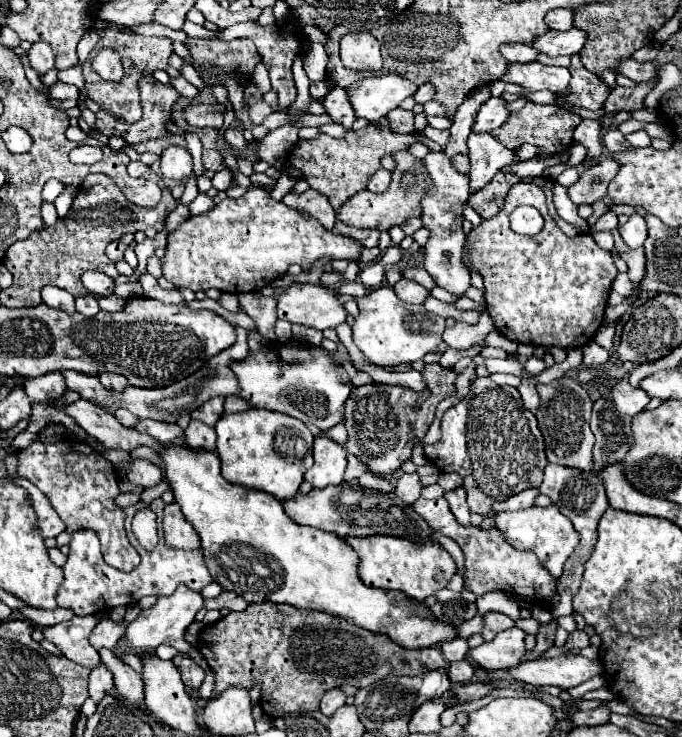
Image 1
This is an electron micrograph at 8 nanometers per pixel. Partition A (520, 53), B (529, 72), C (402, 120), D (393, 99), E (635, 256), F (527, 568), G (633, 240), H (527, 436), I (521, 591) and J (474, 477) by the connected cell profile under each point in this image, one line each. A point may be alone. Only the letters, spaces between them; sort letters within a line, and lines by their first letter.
A
B
C
D
E
F I
G
H J

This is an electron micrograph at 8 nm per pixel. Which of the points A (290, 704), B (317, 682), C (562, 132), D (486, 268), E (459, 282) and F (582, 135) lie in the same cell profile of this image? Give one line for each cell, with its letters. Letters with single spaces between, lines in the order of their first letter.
A B
C
D
E
F

